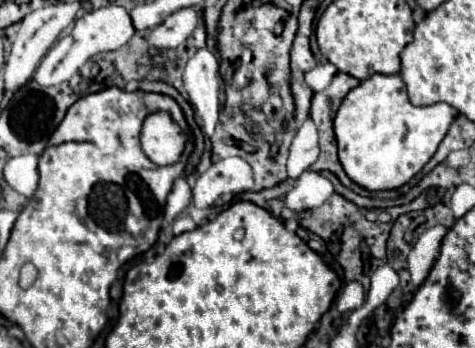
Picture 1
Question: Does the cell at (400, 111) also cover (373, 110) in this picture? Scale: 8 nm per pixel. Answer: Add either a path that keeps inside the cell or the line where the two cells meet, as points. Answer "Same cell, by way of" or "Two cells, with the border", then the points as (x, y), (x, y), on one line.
Same cell, by way of (373, 103)

